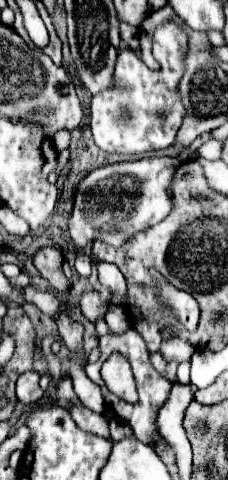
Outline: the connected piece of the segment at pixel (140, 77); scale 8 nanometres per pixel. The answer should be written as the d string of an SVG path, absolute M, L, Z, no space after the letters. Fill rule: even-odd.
M166 22L156 28L152 36L156 58L162 66L162 72L152 72L144 62L140 62L130 48L124 48L116 60L116 88L102 92L92 98L92 134L94 142L100 150L110 154L122 154L126 150L142 150L134 154L144 154L146 150L160 150L174 144L174 136L182 124L184 106L178 100L176 84L184 74L182 58L186 54L188 36L174 22ZM174 46L174 48L170 48ZM156 112L164 114L164 120L156 116Z

